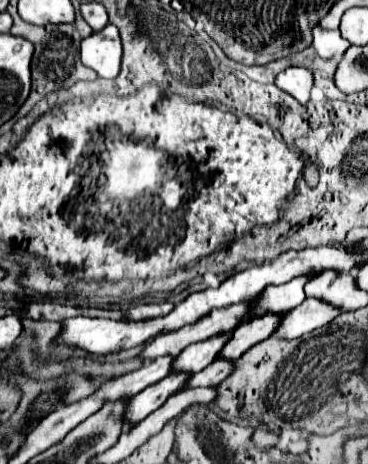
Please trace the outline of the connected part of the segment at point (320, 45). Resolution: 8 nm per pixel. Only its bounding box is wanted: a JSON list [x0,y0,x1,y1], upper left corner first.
[312,25,350,59]

